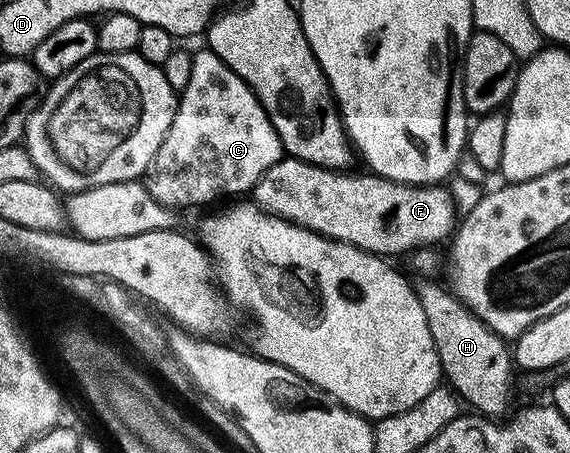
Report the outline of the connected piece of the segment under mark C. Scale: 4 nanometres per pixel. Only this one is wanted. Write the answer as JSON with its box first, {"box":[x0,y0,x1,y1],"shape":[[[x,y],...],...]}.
{"box":[145,48,285,212],"shape":[[[210,48],[202,49],[192,53],[193,76],[189,76],[189,84],[178,95],[173,124],[169,124],[169,132],[165,132],[165,140],[161,140],[161,148],[157,148],[145,175],[145,185],[153,200],[174,212],[181,211],[182,206],[207,206],[226,194],[247,194],[285,157],[277,128],[273,128],[250,84],[241,80]]]}

